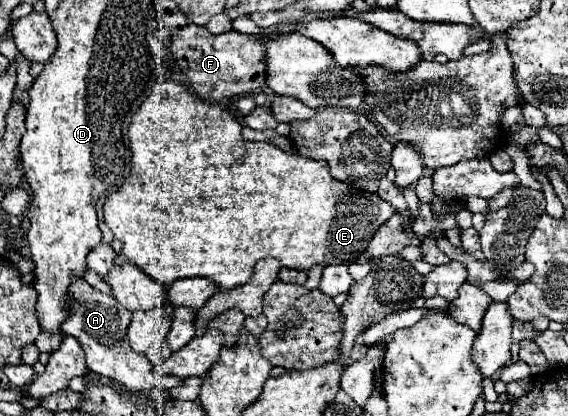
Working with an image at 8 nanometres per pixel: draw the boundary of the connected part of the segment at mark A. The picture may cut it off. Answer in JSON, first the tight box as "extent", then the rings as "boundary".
{"extent":[61,278,185,392],"boundary":[[[81,278],[75,280],[69,290],[71,290],[75,302],[71,304],[71,318],[63,322],[61,330],[67,336],[73,336],[81,342],[85,356],[87,356],[87,368],[91,372],[107,376],[107,378],[123,384],[131,392],[153,390],[157,386],[161,386],[165,390],[173,390],[185,382],[185,378],[155,374],[153,364],[143,354],[137,354],[129,348],[127,328],[129,328],[131,312],[125,306],[121,306],[113,296],[107,296],[107,294],[91,288]]]}

